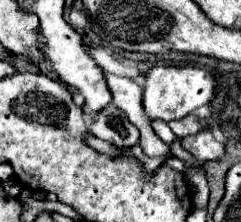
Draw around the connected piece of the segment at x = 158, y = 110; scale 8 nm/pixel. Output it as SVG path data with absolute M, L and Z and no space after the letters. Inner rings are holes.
M155 66L151 68L145 80L145 112L151 120L161 118L165 122L171 120L179 120L183 116L187 116L189 112L193 112L195 108L207 106L213 102L213 98L217 96L217 76L215 72L201 68L201 66Z

